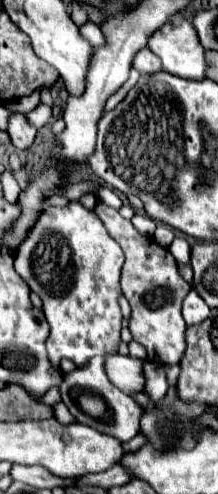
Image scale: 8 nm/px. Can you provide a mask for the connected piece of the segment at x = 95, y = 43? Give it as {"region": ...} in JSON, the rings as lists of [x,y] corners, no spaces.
{"region":[[[86,21],[86,23],[80,27],[80,35],[82,35],[92,47],[100,47],[100,45],[104,45],[102,31],[100,31],[100,27],[94,25],[92,21]]]}

